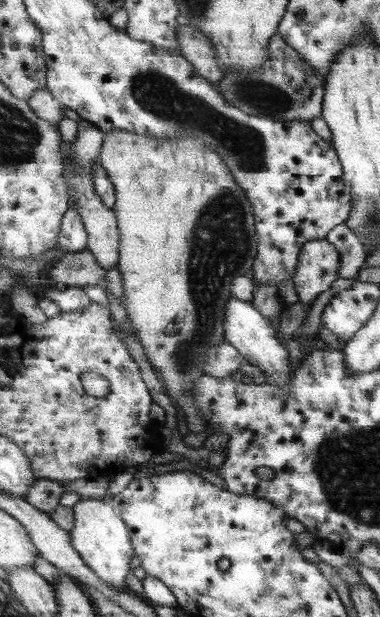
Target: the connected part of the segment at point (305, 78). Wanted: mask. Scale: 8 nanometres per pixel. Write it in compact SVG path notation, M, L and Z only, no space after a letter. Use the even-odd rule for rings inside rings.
M277 32L270 37L269 59L253 73L237 73L227 70L221 81L221 94L227 104L257 117L272 118L275 121L309 121L323 115L326 95L325 79L319 78L314 69L306 64L301 54L288 45Z

